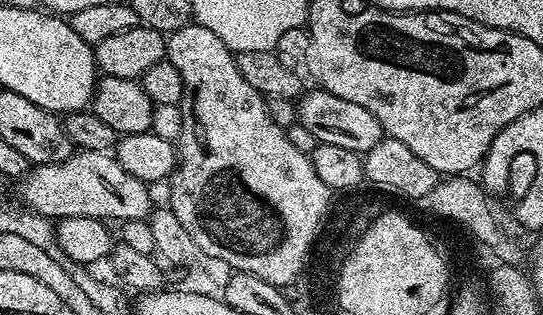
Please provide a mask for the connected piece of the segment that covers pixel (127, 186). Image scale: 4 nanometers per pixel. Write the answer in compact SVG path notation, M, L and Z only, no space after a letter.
M82 149L59 163L33 165L23 184L24 204L33 212L50 219L86 217L96 221L120 223L127 219L148 218L151 213L150 186L135 179L135 175L123 171L116 156L109 153Z

